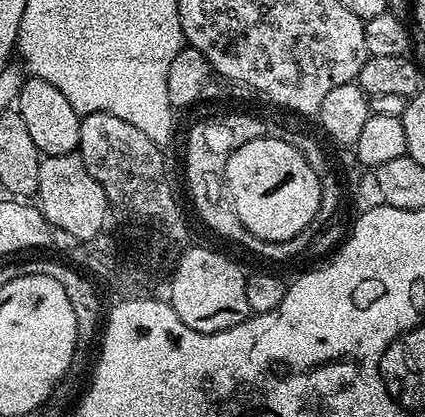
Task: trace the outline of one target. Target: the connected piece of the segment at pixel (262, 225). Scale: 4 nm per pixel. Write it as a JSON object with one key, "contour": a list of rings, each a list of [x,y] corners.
{"contour":[[[280,137],[271,138],[249,141],[230,155],[225,187],[245,229],[271,243],[280,243],[301,234],[313,221],[323,200],[323,190],[303,154]]]}

